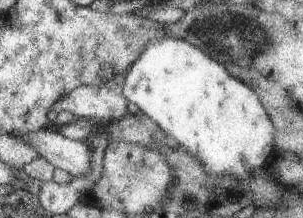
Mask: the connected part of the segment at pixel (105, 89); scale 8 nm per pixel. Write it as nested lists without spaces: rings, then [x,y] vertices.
[[[128,67],[120,74],[113,74],[102,86],[78,86],[51,107],[56,114],[62,110],[71,112],[75,117],[95,119],[103,124],[119,119],[127,113],[127,100],[122,94],[122,82]]]

